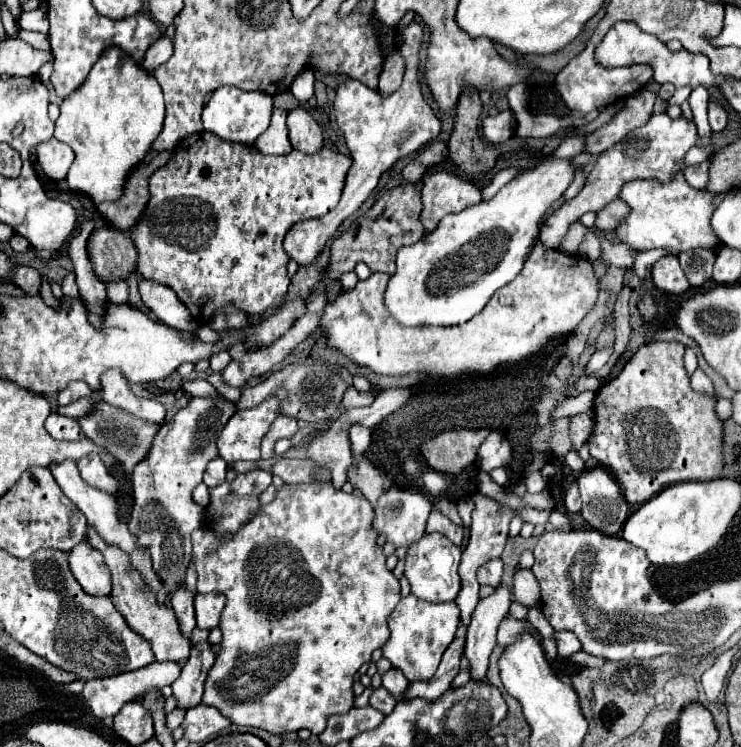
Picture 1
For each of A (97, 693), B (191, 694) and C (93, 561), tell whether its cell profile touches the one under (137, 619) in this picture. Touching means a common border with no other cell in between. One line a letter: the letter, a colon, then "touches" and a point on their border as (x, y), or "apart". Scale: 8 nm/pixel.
A: touches (167, 660)
B: touches (190, 652)
C: touches (104, 562)

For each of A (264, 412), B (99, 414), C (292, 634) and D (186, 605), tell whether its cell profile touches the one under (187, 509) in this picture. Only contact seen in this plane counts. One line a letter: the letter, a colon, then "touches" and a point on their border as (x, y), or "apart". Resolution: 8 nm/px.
A: touches (219, 433)
B: touches (147, 452)
C: touches (191, 540)
D: touches (176, 587)

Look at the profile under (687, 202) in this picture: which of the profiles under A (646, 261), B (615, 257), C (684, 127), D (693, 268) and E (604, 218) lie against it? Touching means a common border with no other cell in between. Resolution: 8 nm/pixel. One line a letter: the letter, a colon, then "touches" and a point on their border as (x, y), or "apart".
A: touches (655, 248)
B: touches (626, 243)
C: touches (647, 179)
D: touches (697, 248)
E: touches (626, 215)

